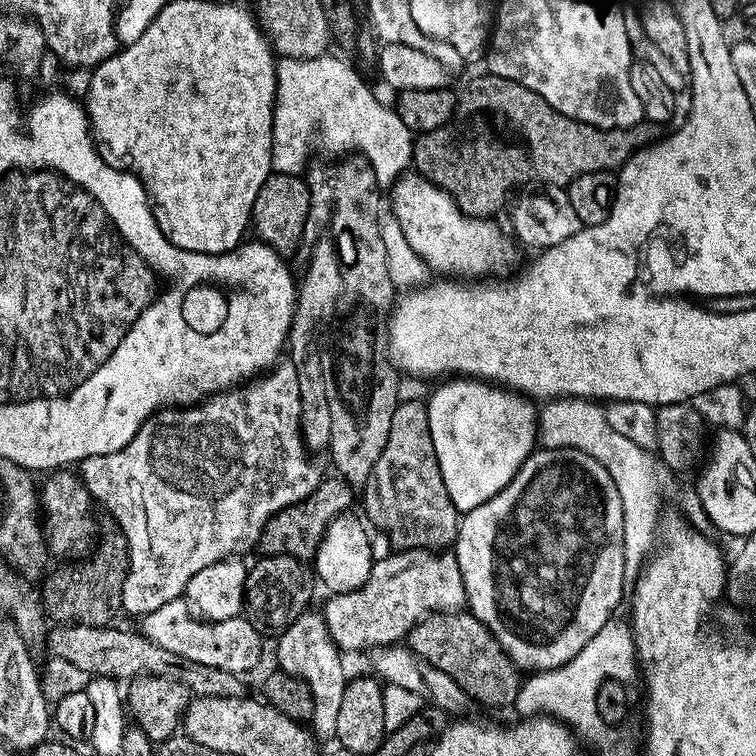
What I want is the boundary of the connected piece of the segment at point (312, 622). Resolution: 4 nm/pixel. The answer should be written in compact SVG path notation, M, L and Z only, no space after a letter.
M315 610L303 612L287 630L279 633L277 640L280 640L276 644L279 671L290 674L310 686L310 694L314 698L314 714L310 721L311 731L321 741L331 741L336 735L338 709L349 677L344 676L345 657L330 638L323 615Z

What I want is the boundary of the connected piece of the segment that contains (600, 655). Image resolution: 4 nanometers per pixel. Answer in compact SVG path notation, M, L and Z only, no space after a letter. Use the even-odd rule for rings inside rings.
M613 618L606 622L606 626L602 626L602 630L598 630L598 634L594 638L590 638L590 642L586 642L586 646L582 646L579 659L571 660L568 664L558 666L549 672L538 672L529 675L520 685L514 712L517 712L517 717L520 718L531 718L547 714L567 724L577 737L596 736L602 731L602 725L598 718L598 710L595 706L590 706L590 701L596 701L598 690L606 681L616 680L619 684L628 686L631 685L630 682L635 676L637 679L638 661L634 651L632 625L627 619L619 620L619 618Z

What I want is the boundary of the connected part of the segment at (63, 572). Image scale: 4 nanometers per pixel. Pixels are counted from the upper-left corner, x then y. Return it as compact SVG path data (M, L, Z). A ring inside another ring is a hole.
M103 510L97 511L94 516L94 524L98 529L98 536L100 532L100 541L96 544L96 549L85 558L81 564L72 564L69 568L60 568L52 577L49 575L47 579L43 581L44 588L42 587L42 599L44 601L44 611L49 621L55 622L56 624L81 624L82 626L98 626L99 628L107 628L113 623L112 620L116 615L121 615L122 612L122 586L126 586L126 574L128 573L128 567L130 566L130 554L128 553L128 539L126 534L118 526L118 522L112 517L109 512Z

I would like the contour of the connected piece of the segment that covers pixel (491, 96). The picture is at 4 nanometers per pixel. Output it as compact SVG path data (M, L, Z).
M483 75L474 77L464 93L459 93L452 120L438 130L417 135L412 146L415 171L448 191L467 216L495 217L495 212L503 208L505 211L510 200L508 192L515 193L521 186L566 186L582 174L616 172L635 152L656 143L666 132L665 125L651 122L625 128L596 128L554 110L542 94L510 78Z

